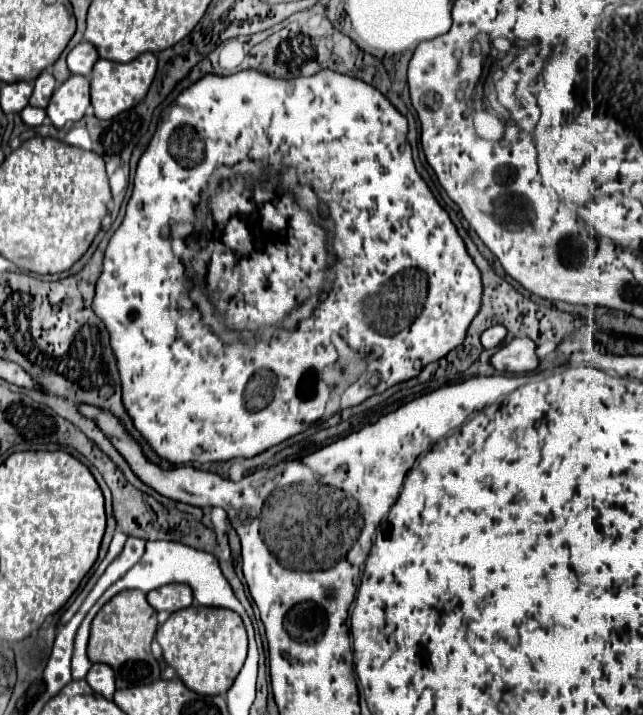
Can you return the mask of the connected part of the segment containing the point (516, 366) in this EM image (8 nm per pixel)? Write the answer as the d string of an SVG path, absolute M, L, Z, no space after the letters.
M514 338L490 358L490 364L502 374L526 374L538 366L534 350L536 344L530 338Z

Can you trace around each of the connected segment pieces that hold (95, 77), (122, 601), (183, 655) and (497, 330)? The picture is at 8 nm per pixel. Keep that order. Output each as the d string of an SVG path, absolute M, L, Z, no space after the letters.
M146 52L126 64L112 62L112 60L98 60L92 70L92 106L94 106L96 118L110 120L120 112L130 110L132 106L142 102L154 80L156 66L158 66L158 60L152 52Z
M126 590L106 602L96 614L90 630L88 658L90 662L104 662L116 674L118 688L132 688L150 684L160 678L160 666L150 652L152 638L156 634L156 610L146 602L146 594L140 590Z
M190 606L174 612L156 634L158 644L162 646L164 660L176 670L180 680L204 696L224 694L246 660L248 640L242 618L226 608L206 608Z
M492 326L482 334L482 346L484 348L496 348L504 342L506 338L506 328L504 326Z

